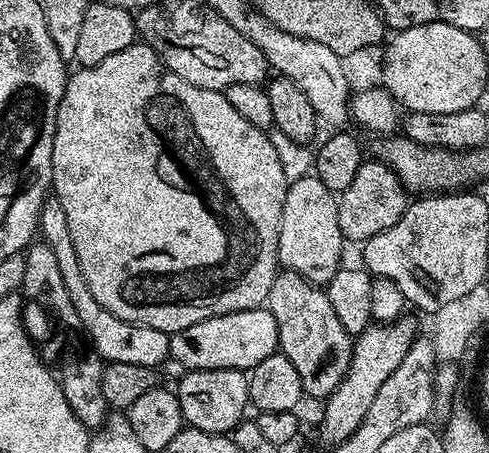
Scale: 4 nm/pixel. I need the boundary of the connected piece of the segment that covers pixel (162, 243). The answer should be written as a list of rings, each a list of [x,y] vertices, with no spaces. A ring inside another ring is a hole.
[[[130,43],[121,49],[121,53],[105,57],[101,65],[79,67],[70,72],[61,105],[57,109],[57,125],[53,137],[53,197],[61,201],[65,208],[73,249],[77,252],[81,273],[85,273],[85,285],[89,285],[89,293],[97,297],[97,305],[121,317],[121,321],[135,323],[138,327],[161,329],[166,335],[172,336],[181,329],[189,329],[189,325],[197,325],[197,321],[209,321],[209,317],[221,317],[264,306],[269,297],[269,289],[273,289],[273,281],[280,270],[279,226],[287,184],[270,134],[262,127],[249,125],[249,121],[245,121],[245,117],[241,117],[241,113],[229,105],[224,92],[201,89],[177,77],[177,73],[170,71],[160,61],[157,52],[146,43]]]

